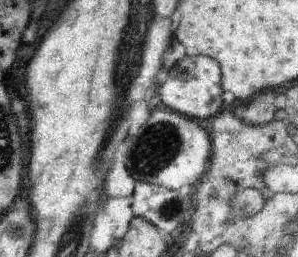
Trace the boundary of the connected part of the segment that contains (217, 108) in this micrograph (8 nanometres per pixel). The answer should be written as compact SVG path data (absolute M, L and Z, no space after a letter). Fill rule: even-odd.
M186 56L178 61L170 77L160 86L156 98L158 105L194 119L208 119L229 107L222 100L220 64L208 56Z

